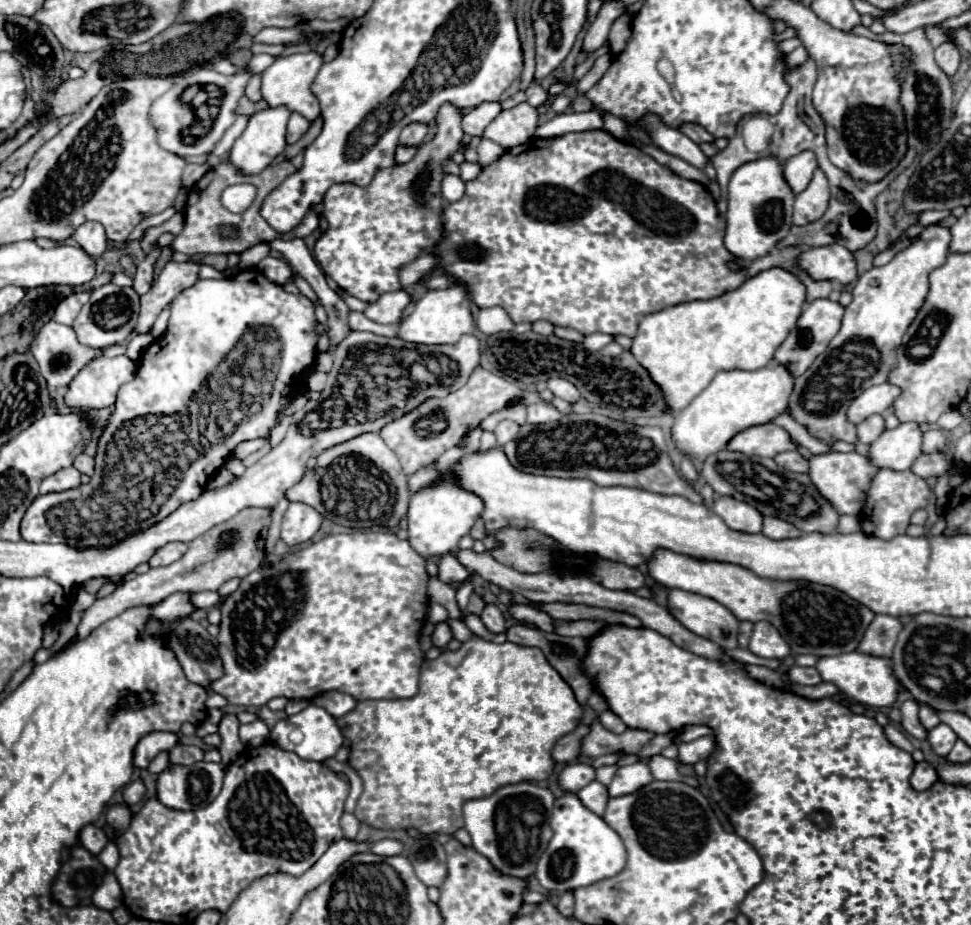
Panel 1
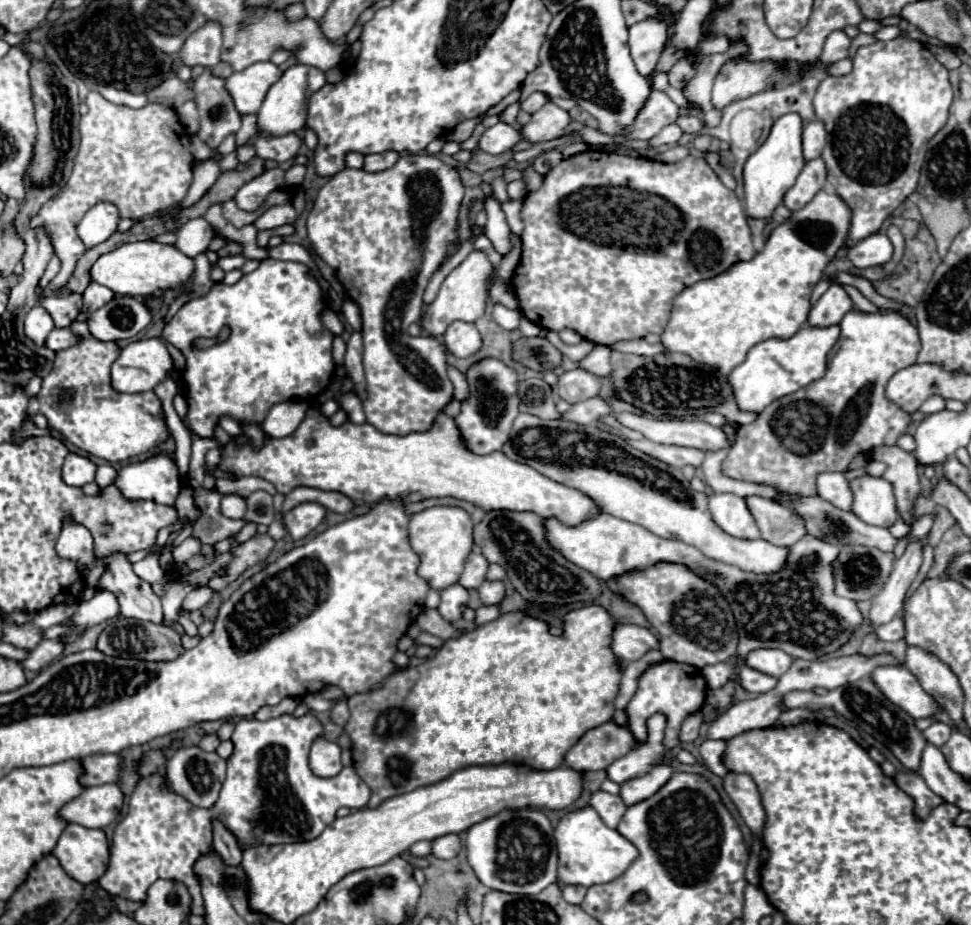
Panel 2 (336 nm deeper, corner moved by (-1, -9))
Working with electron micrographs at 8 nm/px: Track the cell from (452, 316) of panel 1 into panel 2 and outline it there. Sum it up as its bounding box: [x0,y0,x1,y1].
[420,249,492,337]

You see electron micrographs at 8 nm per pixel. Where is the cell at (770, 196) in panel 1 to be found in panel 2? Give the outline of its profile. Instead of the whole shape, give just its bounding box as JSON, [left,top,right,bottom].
[744,113,802,217]

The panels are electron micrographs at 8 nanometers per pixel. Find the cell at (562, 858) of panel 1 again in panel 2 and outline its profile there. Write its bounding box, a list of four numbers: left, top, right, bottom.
[554,807,640,887]

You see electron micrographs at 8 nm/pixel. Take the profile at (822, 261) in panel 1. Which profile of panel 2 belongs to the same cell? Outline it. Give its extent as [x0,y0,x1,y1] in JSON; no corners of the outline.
[848,233,894,269]

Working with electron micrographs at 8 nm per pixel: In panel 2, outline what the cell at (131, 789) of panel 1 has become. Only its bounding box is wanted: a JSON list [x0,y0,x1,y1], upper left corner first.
[58,783,122,829]

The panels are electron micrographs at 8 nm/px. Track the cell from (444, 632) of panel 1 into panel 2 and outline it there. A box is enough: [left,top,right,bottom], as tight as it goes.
[438,585,468,621]

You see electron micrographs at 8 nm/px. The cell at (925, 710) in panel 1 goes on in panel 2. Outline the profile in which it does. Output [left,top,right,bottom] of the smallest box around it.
[924,721,952,747]

